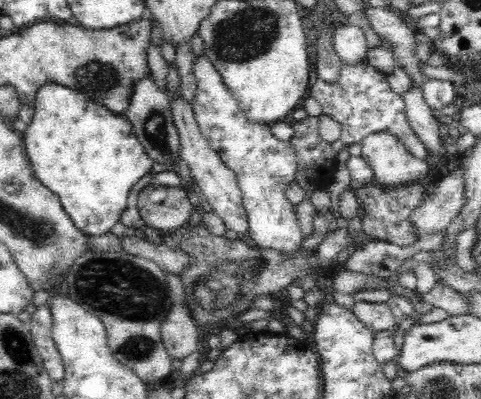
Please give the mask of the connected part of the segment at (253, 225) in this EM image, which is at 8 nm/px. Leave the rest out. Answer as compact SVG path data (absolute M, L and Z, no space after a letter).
M205 52L195 57L192 69L197 85L192 108L198 128L210 148L236 176L248 214L249 237L259 248L281 252L283 256L297 256L297 252L304 251L301 244L305 237L298 224L296 205L290 204L286 196L288 186L295 182L297 174L294 147L290 141L275 138L271 125L255 125L245 117L237 100L223 83L221 73L209 62Z

